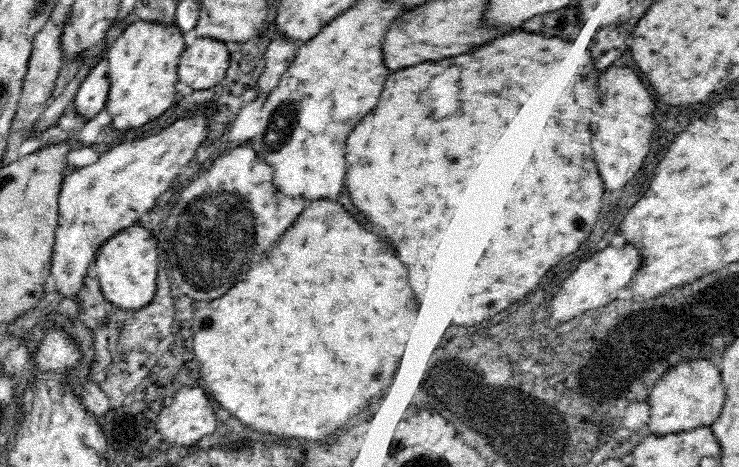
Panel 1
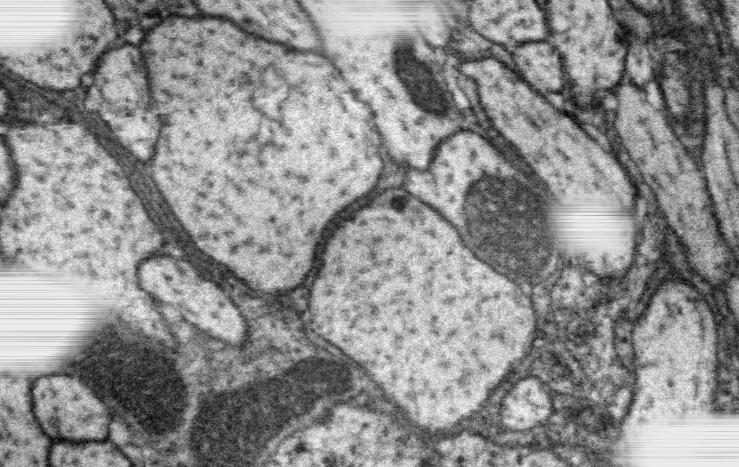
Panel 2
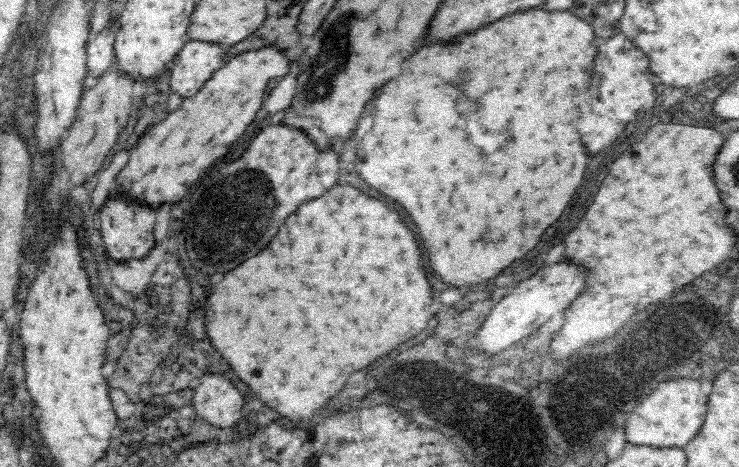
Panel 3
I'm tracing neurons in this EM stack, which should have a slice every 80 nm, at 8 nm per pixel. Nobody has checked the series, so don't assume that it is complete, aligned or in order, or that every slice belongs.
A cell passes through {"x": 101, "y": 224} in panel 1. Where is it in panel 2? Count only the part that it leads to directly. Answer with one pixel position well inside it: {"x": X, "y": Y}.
{"x": 579, "y": 172}

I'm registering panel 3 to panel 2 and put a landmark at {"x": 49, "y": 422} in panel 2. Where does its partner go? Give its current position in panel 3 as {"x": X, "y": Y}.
{"x": 689, "y": 422}

